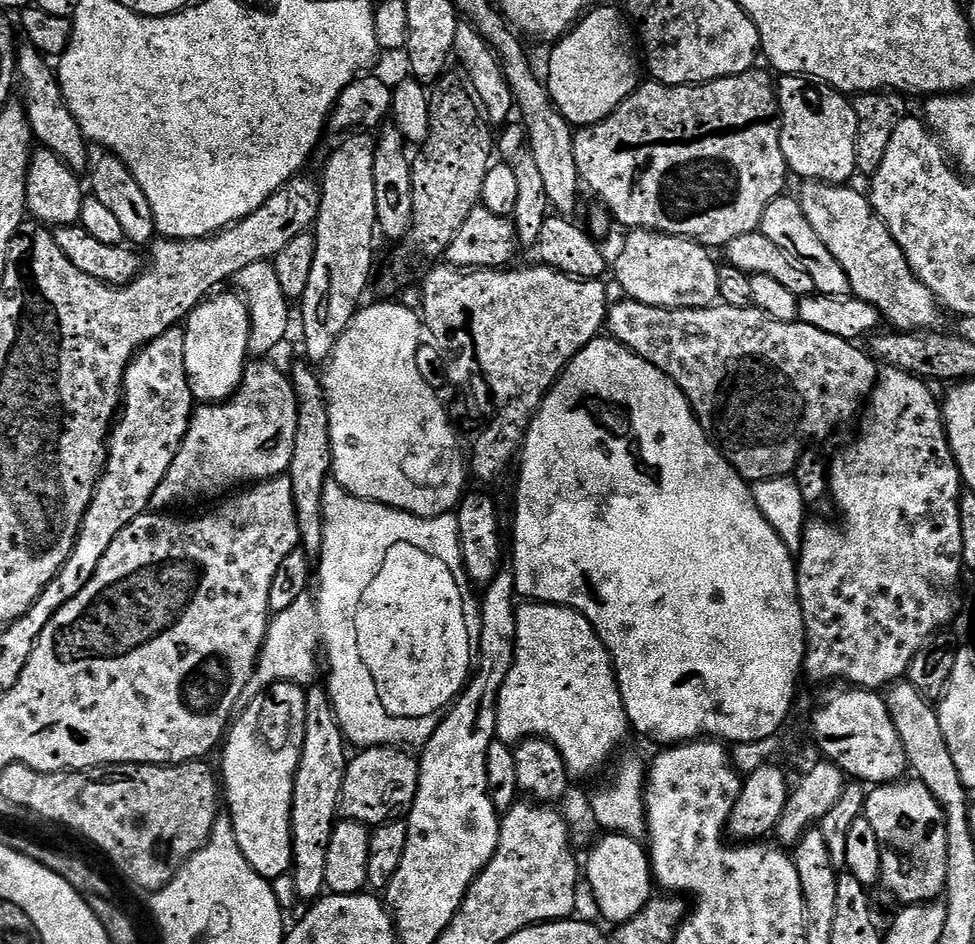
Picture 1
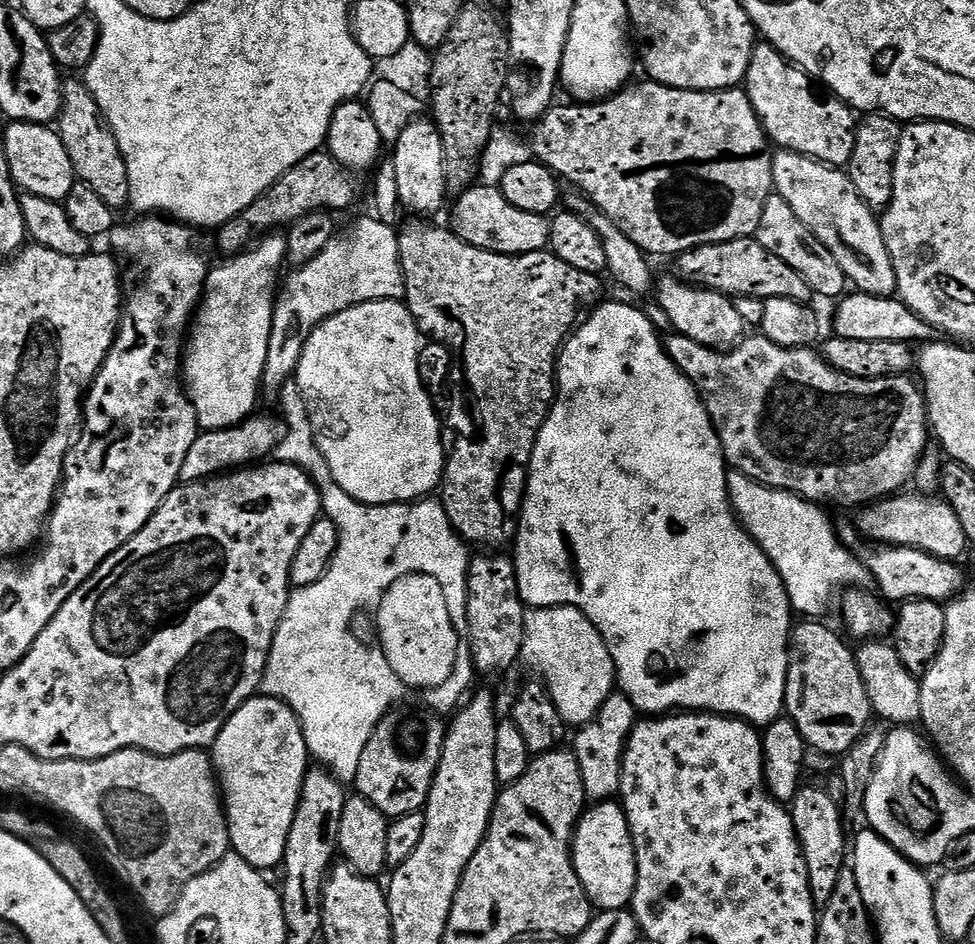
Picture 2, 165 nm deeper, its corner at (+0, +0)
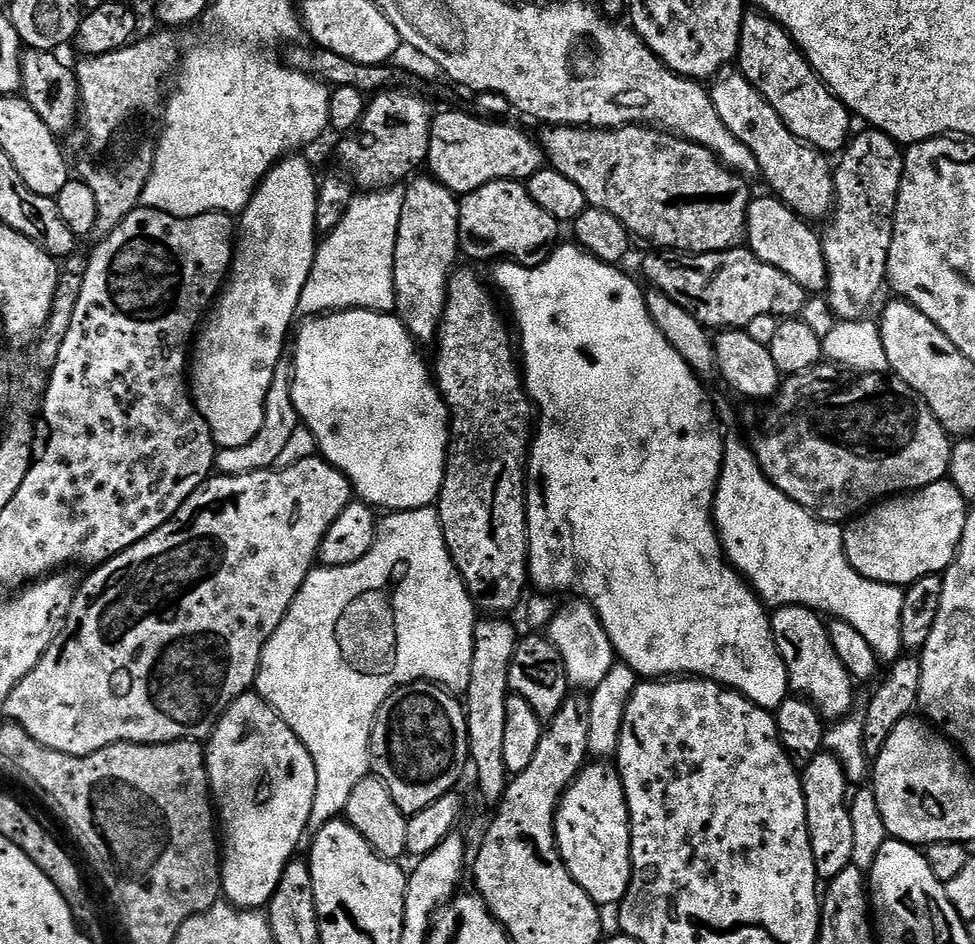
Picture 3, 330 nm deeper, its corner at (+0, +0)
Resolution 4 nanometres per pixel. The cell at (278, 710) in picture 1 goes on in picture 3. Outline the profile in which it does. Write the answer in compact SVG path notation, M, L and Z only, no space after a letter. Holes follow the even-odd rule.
M249 690L227 708L213 728L206 744L208 786L222 825L222 896L231 907L263 909L270 901L282 870L297 855L296 847L305 839L304 831L314 810L314 790L318 790L318 770L310 750L302 746L298 734L255 691Z

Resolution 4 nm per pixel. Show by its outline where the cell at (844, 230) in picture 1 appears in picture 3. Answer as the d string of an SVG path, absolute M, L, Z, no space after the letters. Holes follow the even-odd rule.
M739 74L723 76L721 75L715 81L716 85L711 85L710 91L714 110L718 110L718 118L722 118L722 122L726 122L726 130L730 130L730 134L734 134L734 138L738 138L738 142L742 142L742 146L750 146L750 154L754 154L754 158L758 162L762 180L765 180L773 188L769 189L787 208L793 208L799 216L809 222L817 222L816 220L822 219L823 216L825 219L834 206L835 195L835 188L832 185L834 168L829 157L792 136L790 130L782 122L782 118L778 118L774 106L770 106L770 102L766 102L764 95L746 77Z

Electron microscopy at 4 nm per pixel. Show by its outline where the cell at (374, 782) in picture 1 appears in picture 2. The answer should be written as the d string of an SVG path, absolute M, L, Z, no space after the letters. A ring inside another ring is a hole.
M397 706L382 718L362 750L354 781L355 791L389 818L419 812L427 804L444 749L445 721L435 711L415 712L404 707Z

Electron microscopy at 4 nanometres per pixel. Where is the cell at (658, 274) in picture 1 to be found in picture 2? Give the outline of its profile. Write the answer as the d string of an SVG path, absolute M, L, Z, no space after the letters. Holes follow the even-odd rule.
M679 276L659 277L654 288L654 297L660 303L664 316L673 324L681 336L690 338L707 348L731 350L740 343L745 335L746 326L738 314L735 303L721 292L711 292L708 288L697 288L694 284L685 284Z

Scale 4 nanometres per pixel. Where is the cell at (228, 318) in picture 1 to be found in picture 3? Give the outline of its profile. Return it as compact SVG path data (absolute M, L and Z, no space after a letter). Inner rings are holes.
M289 154L283 160L277 161L275 166L264 175L256 192L250 198L250 202L244 207L243 212L238 216L238 235L234 240L234 251L232 253L232 267L229 268L224 287L220 289L206 319L201 323L190 348L190 391L192 401L202 414L202 418L210 426L212 440L217 449L237 448L246 446L262 430L262 418L266 406L266 394L270 390L270 382L274 382L274 370L282 362L280 356L284 352L284 343L289 343L290 333L293 331L292 319L297 319L298 298L302 294L302 286L306 286L306 278L310 278L312 263L316 257L318 247L318 233L316 230L316 194L318 191L318 176L312 173L312 168L300 157L300 154Z

